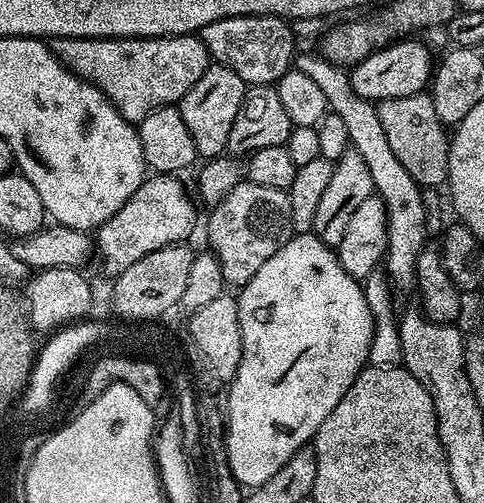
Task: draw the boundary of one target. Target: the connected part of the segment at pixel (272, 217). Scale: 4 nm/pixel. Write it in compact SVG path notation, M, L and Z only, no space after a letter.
M243 179L209 213L210 222L206 225L209 248L220 263L222 281L235 287L247 285L252 275L256 275L256 271L260 271L260 267L264 267L264 263L268 263L292 236L290 199L276 187L260 186Z

